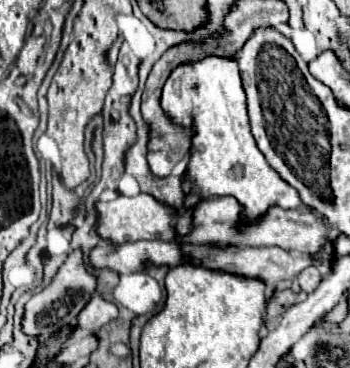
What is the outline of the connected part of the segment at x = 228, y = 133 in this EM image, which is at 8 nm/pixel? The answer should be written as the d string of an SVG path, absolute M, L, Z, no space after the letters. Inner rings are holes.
M207 55L177 65L165 81L161 109L171 123L195 131L191 137L185 181L195 189L191 197L195 197L197 203L215 195L231 195L241 205L239 219L243 225L259 221L273 205L283 209L297 209L301 205L297 191L269 167L255 145L235 57ZM199 147L203 147L203 151Z

